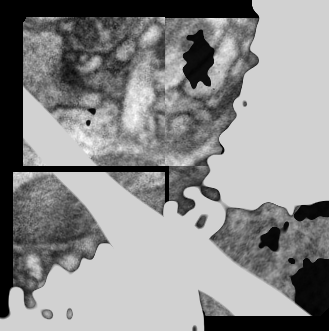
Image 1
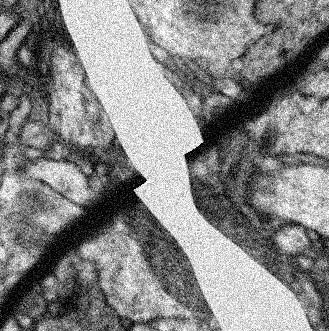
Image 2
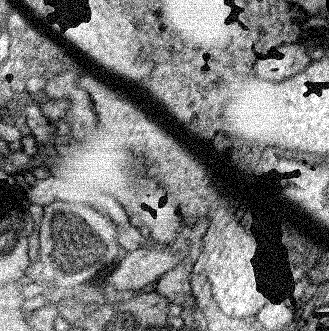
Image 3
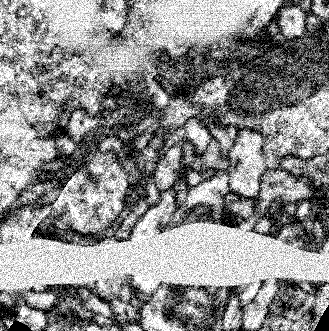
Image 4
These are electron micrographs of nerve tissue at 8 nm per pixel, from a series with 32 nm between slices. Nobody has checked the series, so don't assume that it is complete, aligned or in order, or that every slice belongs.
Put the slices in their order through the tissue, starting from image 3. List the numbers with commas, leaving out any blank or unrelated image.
3, 1, 2, 4

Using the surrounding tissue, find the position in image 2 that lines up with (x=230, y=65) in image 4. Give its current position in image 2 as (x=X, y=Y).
(x=231, y=179)

